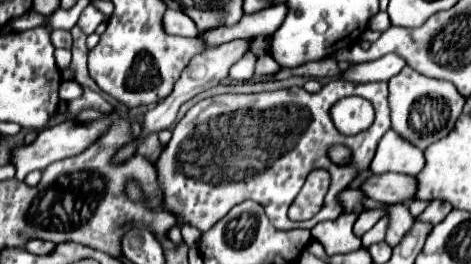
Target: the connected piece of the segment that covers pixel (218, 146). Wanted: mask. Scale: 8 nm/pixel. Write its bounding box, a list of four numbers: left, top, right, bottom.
[156,79,388,231]

